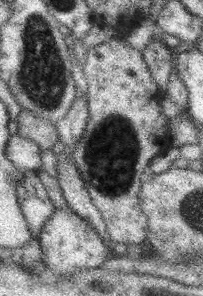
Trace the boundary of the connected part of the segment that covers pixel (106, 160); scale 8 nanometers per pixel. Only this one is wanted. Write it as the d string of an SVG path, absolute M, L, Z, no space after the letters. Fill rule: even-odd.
M112 37L109 41L103 42L96 46L92 46L87 48L86 51L86 59L82 64L84 77L88 83L87 89L87 105L88 105L88 115L89 121L87 122L87 128L85 128L85 132L83 132L83 136L79 138L79 142L75 144L75 148L73 148L73 157L72 160L85 183L85 188L87 188L87 192L89 193L89 198L92 200L92 203L95 205L95 208L100 212L101 217L103 217L103 221L105 221L105 225L107 225L106 229L110 238L110 241L116 244L126 244L127 246L130 244L141 245L146 241L148 235L148 217L144 215L142 208L140 207L139 193L140 189L145 182L145 179L141 181L141 175L146 175L146 171L149 169L150 164L152 163L152 159L154 157L162 154L166 149L172 146L172 140L170 139L170 135L168 133L170 118L165 116L163 113L164 108L164 99L165 95L161 88L159 88L159 84L153 80L153 76L143 59L142 51L139 51L131 45L125 39L120 40L120 38Z

